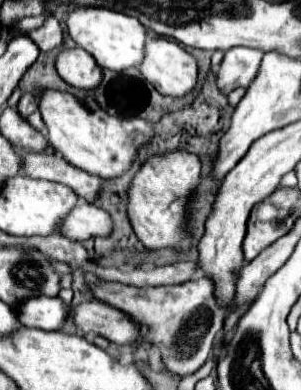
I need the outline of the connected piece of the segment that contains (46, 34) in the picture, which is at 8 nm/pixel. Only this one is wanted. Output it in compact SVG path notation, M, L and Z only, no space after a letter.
M47 16L43 26L41 28L35 28L35 30L29 30L25 32L41 52L49 52L53 48L57 48L63 40L63 28L59 24L59 20L55 16Z

